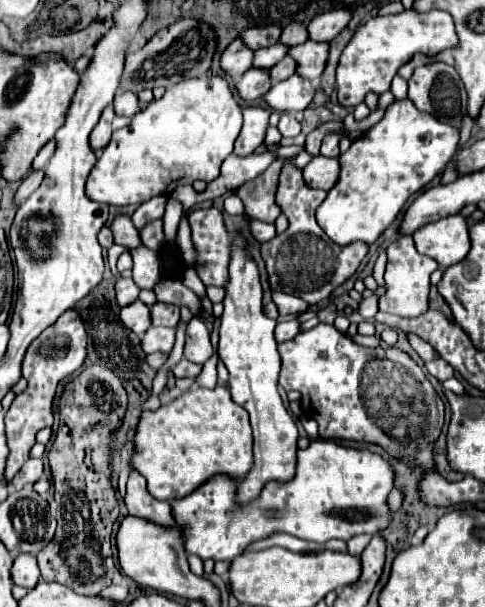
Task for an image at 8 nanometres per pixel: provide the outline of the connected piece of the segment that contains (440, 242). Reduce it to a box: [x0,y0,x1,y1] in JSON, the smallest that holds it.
[413,216,469,268]

